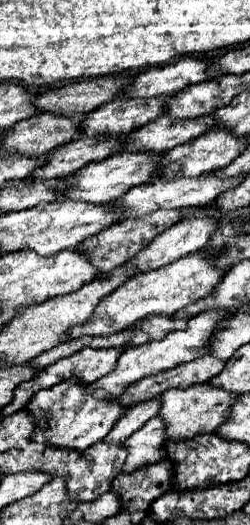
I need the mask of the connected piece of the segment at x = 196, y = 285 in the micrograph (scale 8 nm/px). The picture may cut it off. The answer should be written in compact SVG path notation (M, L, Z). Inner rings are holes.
M209 249L209 253L197 251L195 255L191 253L189 257L183 257L181 261L173 261L171 265L165 265L157 271L133 275L129 281L119 285L113 293L103 297L97 309L93 311L91 319L83 325L75 325L69 331L69 339L83 337L83 335L107 337L111 333L131 329L135 323L149 319L153 315L175 315L185 305L195 303L197 299L209 295L213 291L213 285L217 285L217 281L225 275L223 271L215 269L213 261L215 261L213 249Z

